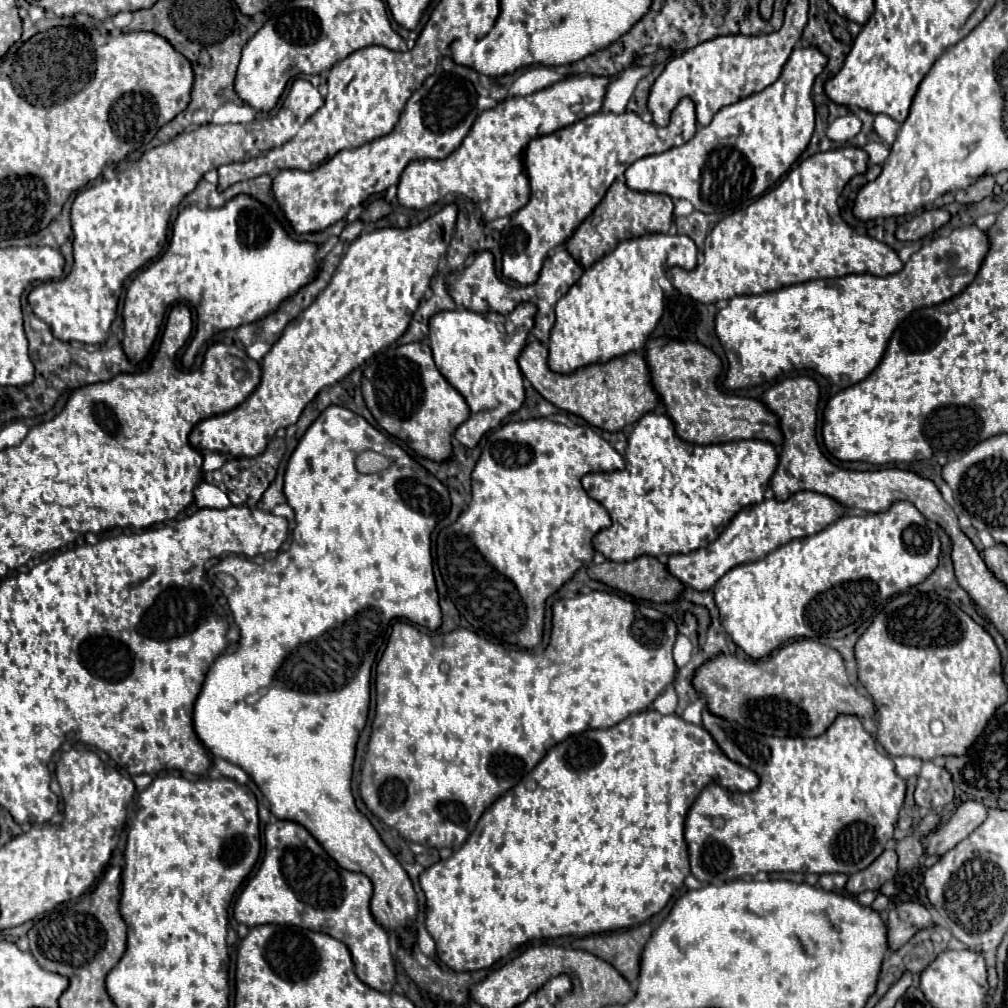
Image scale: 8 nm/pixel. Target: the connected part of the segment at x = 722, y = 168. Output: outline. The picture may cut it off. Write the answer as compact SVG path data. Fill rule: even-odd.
M796 48L790 54L780 78L774 84L770 84L762 92L756 92L748 98L738 100L736 104L718 110L712 122L708 126L702 126L690 142L678 148L670 148L662 154L644 156L634 164L630 164L624 174L626 184L638 192L668 194L674 200L684 198L704 214L726 216L744 210L754 200L758 200L774 182L778 182L780 176L786 174L790 166L806 150L814 132L816 118L812 87L816 76L824 70L826 62L828 62L826 56L818 48Z

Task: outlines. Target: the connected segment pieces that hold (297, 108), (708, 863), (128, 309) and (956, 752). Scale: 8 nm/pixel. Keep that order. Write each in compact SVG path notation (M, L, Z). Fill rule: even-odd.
M298 78L284 98L282 108L272 118L257 120L254 110L254 120L248 124L226 122L222 126L207 123L192 126L166 144L155 136L142 146L142 156L137 160L125 159L115 168L107 167L97 181L76 196L72 204L72 272L52 284L38 284L28 294L32 312L52 328L56 338L64 342L104 342L116 316L124 280L162 254L170 214L182 198L196 188L200 178L222 164L242 162L244 152L250 154L282 146L322 104L324 98L318 88L308 80Z
M704 710L704 728L712 734L722 752L758 774L760 784L752 792L730 792L718 784L710 784L692 804L684 838L688 844L690 872L702 884L724 884L758 872L846 872L854 874L868 868L894 836L898 812L904 804L906 782L894 772L890 756L876 750L870 734L864 732L855 715L840 715L818 738L764 738L756 732L718 720Z
M248 194L234 196L228 204L220 208L198 208L186 206L180 210L174 228L172 240L168 250L144 268L128 286L124 300L122 316L124 316L124 352L132 362L142 362L152 348L160 324L162 324L162 310L176 300L184 300L198 312L198 322L195 335L188 344L181 363L186 369L191 368L195 358L207 340L210 340L220 330L232 330L244 324L258 322L260 318L278 310L278 306L292 298L300 288L314 282L320 272L320 260L316 258L318 244L294 240L288 232L288 222L280 212L272 212L268 206L258 202Z
M906 592L874 618L868 630L858 638L854 646L858 680L872 696L876 706L878 744L890 756L914 756L920 760L932 760L936 756L962 756L966 748L978 738L978 732L986 728L986 720L994 714L994 708L1006 700L1006 684L1002 684L1000 652L992 636L964 614L954 602L934 592ZM932 718L944 722L944 736L932 736L928 724Z

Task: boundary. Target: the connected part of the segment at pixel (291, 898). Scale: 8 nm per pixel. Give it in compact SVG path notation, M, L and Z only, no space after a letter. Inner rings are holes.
M276 820L264 828L264 860L238 896L234 918L248 928L258 924L286 924L326 930L326 934L350 948L356 976L364 984L380 992L392 992L396 980L388 932L374 920L370 898L372 882L364 874L340 868L300 824Z

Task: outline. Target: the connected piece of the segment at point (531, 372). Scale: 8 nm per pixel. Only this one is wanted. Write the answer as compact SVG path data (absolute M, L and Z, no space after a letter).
M540 342L526 344L526 348L518 356L518 366L522 376L534 386L534 390L542 398L546 398L548 402L552 402L554 406L566 412L584 418L588 424L600 430L618 432L626 424L636 424L646 412L652 412L660 406L658 394L650 384L648 364L644 356L638 352L630 352L626 356L618 356L608 362L582 366L566 376L548 370L547 356L547 348Z

